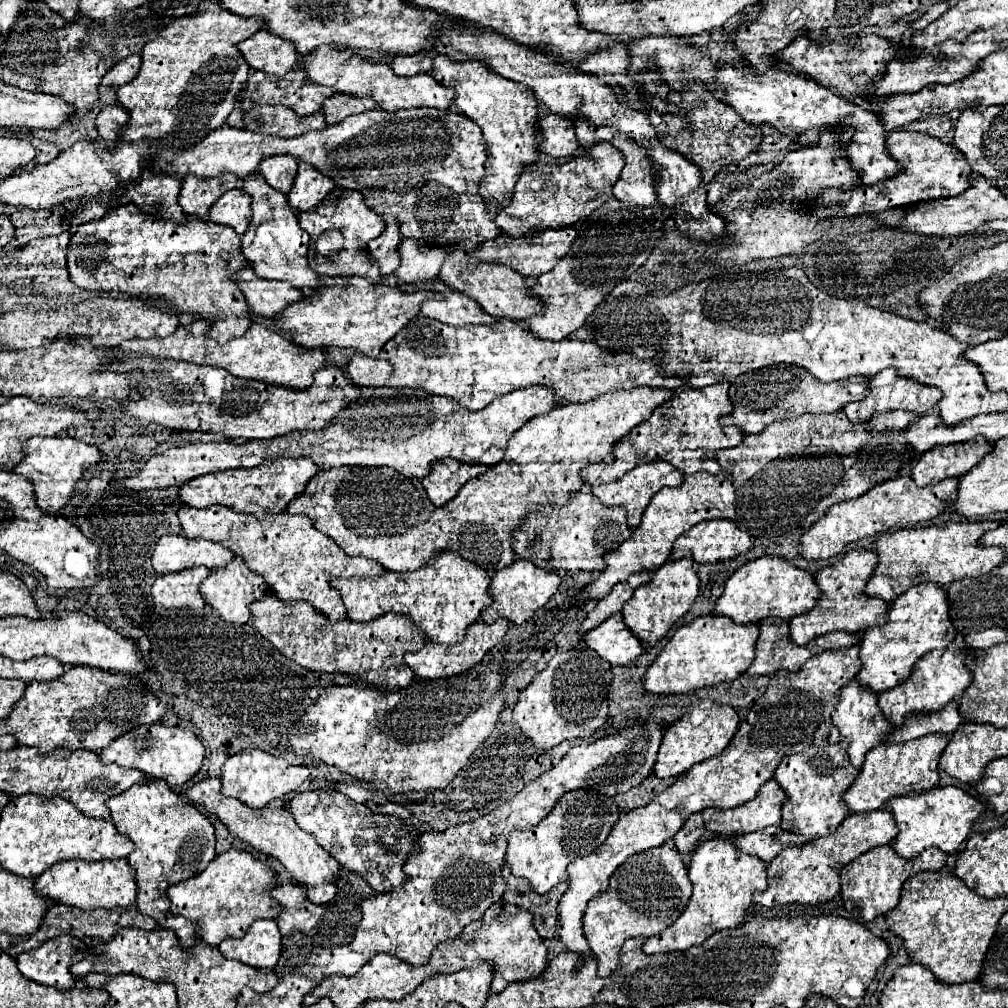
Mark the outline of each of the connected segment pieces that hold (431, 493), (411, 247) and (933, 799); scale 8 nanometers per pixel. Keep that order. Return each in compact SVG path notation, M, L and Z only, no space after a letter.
M443 458L431 464L431 472L421 480L423 488L427 490L429 500L435 506L445 506L451 498L455 498L455 494L461 490L461 486L487 472L489 468L485 464L465 464L459 460L451 460L451 458Z
M401 240L399 244L401 264L395 270L395 278L405 284L415 284L421 280L431 280L439 274L445 250L427 246L423 240Z
M935 786L927 792L909 792L901 798L895 796L885 802L885 808L893 814L899 828L897 836L889 846L903 858L913 858L929 846L935 846L947 854L957 852L959 846L965 842L971 824L983 812L983 804L957 786Z

